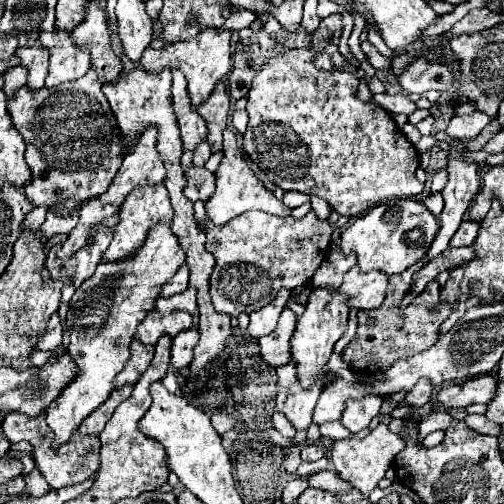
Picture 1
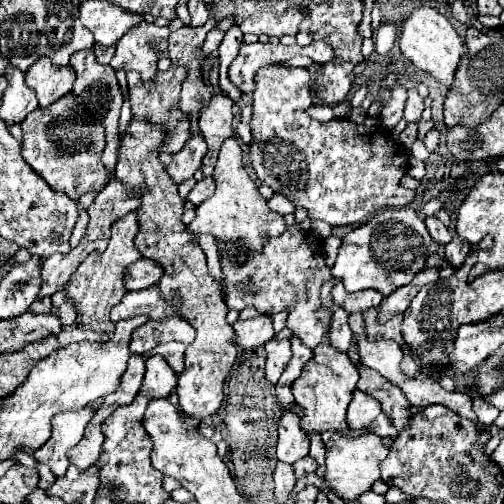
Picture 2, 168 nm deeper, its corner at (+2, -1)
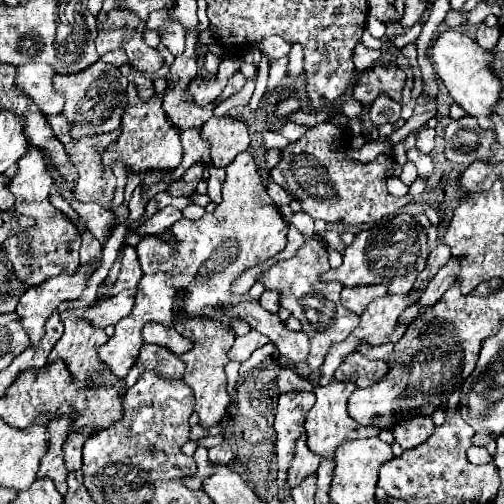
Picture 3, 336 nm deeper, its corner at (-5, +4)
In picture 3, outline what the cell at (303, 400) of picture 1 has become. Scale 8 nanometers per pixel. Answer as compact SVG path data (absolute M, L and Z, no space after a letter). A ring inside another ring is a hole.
M301 434L295 440L295 452L293 452L293 460L289 464L289 478L287 478L289 486L297 486L303 480L303 476L315 472L319 466L319 456L309 450L305 440L307 440L305 434Z

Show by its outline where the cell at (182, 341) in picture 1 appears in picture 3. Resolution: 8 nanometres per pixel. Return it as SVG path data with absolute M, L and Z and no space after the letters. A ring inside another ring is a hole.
M143 344L137 356L137 362L125 376L127 388L131 388L139 380L139 376L147 370L155 370L163 378L181 378L185 372L185 362L175 352L171 352L167 346Z

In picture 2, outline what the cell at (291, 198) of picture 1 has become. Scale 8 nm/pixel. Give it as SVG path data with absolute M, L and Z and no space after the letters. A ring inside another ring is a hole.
M274 193L274 195L272 195L272 199L268 201L268 207L270 207L272 211L280 213L280 215L288 215L288 213L292 213L292 211L296 209L296 205L294 205L290 199L286 199L284 195L280 195L280 193Z

